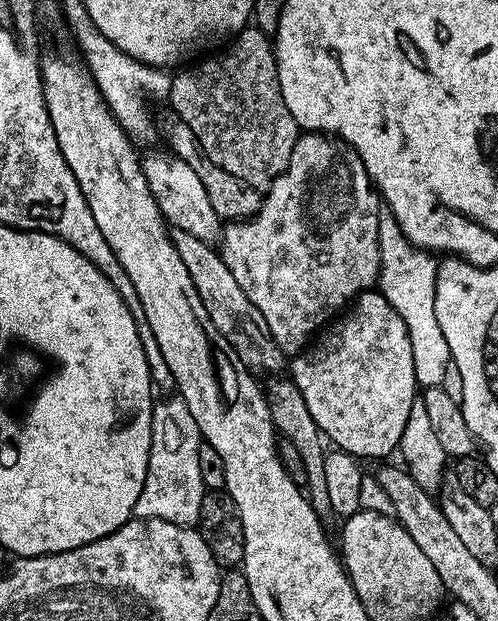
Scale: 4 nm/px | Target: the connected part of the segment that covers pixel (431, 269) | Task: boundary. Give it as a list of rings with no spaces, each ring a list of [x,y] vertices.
[[[384,210],[380,214],[378,226],[378,248],[380,250],[380,272],[377,280],[378,290],[383,294],[407,326],[414,354],[414,374],[419,387],[440,387],[446,366],[451,363],[446,338],[442,336],[437,315],[434,314],[434,290],[436,289],[439,261],[431,252],[416,248],[402,234],[392,213]]]

